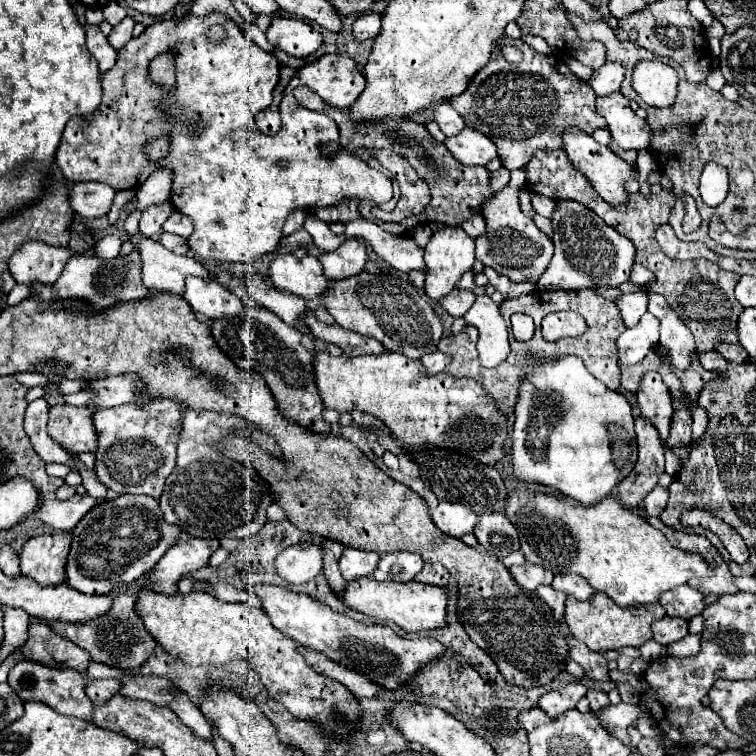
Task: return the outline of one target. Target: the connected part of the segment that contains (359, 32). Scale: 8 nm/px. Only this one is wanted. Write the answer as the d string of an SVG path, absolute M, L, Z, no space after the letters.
M364 13L364 15L360 15L352 25L354 39L356 41L366 41L366 39L376 37L380 33L380 21L382 21L380 13Z

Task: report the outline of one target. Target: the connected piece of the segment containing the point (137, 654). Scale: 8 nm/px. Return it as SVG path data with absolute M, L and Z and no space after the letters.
M124 593L114 595L114 601L112 601L112 607L108 609L108 615L102 615L100 619L90 619L88 623L56 621L56 623L48 623L48 625L52 627L54 633L70 639L74 645L88 651L92 661L104 663L110 667L128 669L128 671L136 671L152 655L152 651L156 647L154 637L144 627L140 615L136 615L136 597L124 595Z

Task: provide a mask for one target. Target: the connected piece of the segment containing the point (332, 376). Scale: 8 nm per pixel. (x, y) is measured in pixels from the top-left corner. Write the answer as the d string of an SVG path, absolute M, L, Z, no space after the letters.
M326 349L316 351L314 359L314 377L316 389L320 391L322 403L326 409L334 411L352 411L360 409L364 413L376 415L384 425L406 445L412 447L442 447L442 449L456 449L464 455L478 459L484 465L494 465L504 455L504 443L508 425L504 415L496 411L494 401L482 389L480 383L474 379L454 379L452 375L438 373L438 375L424 375L422 363L412 361L400 353L382 353L382 355L364 355L364 357L348 357L348 355L330 355Z

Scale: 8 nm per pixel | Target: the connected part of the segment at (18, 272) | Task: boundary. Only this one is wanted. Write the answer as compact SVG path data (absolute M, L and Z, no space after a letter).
M28 241L10 259L10 271L18 283L32 285L34 281L52 285L64 269L64 263L74 255L70 247L48 247L48 243Z

